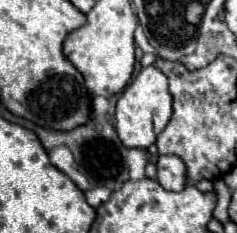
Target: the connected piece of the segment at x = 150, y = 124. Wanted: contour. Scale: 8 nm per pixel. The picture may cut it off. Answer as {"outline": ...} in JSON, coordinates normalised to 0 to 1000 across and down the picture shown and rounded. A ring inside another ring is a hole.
{"outline":[[[616,283],[540,361],[489,446],[489,567],[532,635],[624,635],[658,609],[667,575],[726,506],[726,403],[709,386],[709,335],[658,283]]]}

